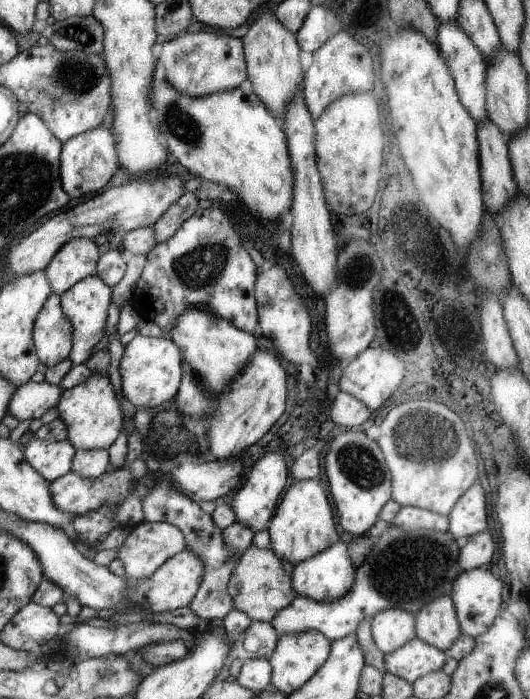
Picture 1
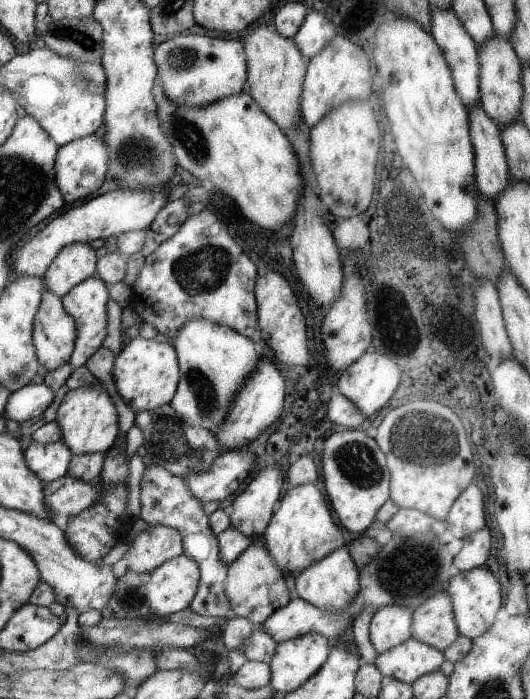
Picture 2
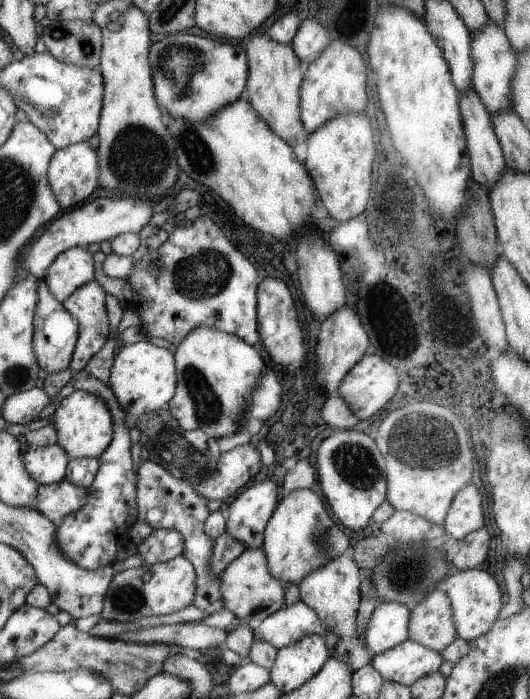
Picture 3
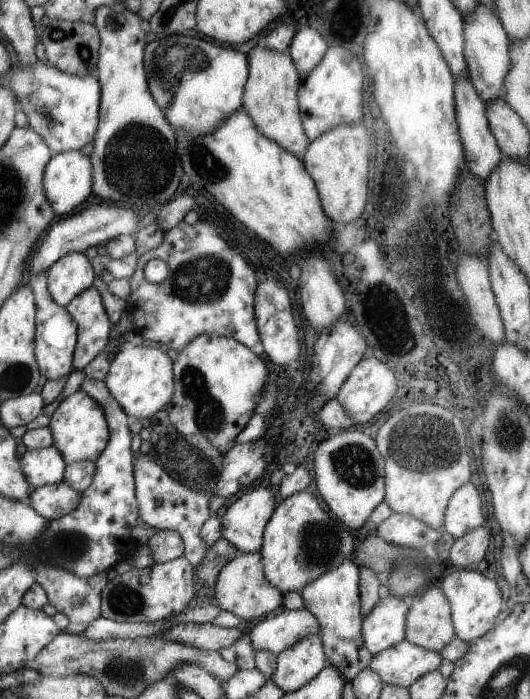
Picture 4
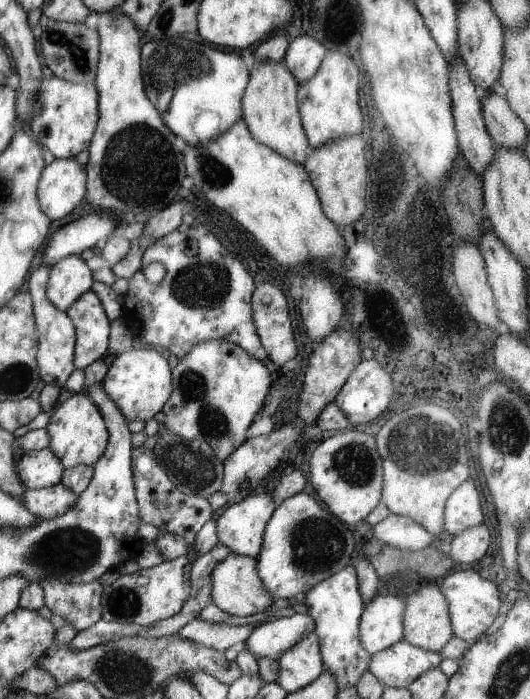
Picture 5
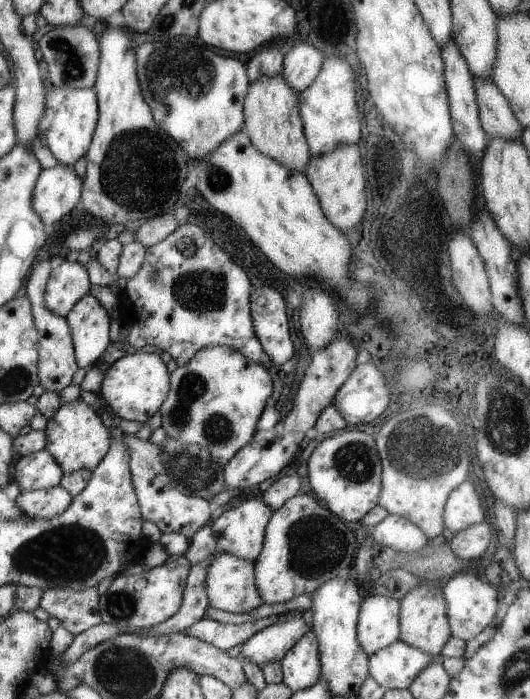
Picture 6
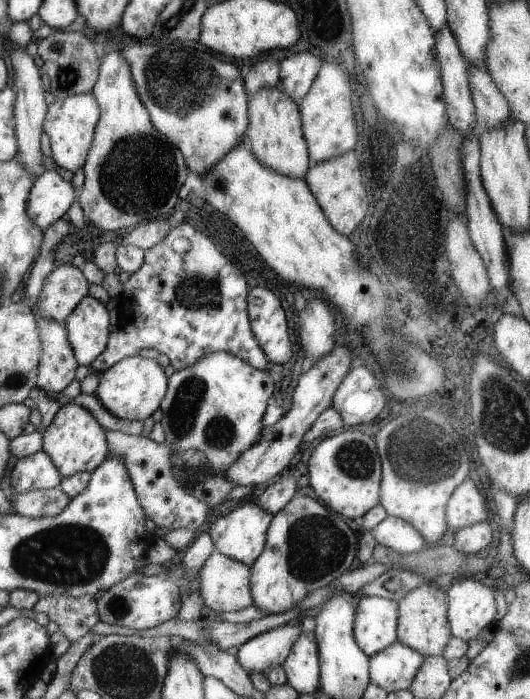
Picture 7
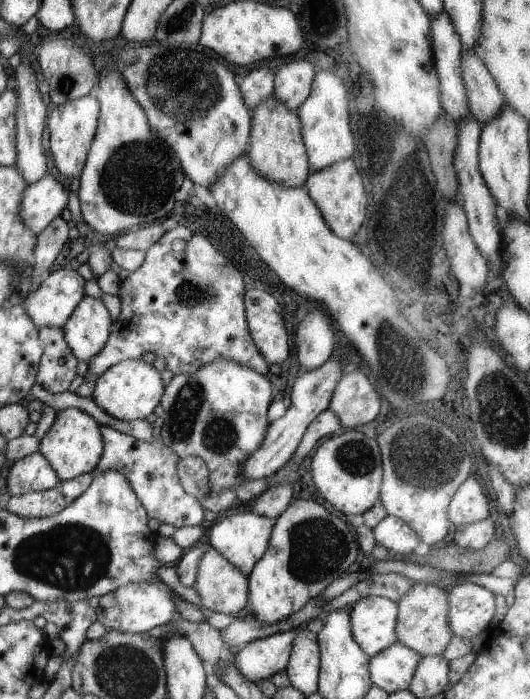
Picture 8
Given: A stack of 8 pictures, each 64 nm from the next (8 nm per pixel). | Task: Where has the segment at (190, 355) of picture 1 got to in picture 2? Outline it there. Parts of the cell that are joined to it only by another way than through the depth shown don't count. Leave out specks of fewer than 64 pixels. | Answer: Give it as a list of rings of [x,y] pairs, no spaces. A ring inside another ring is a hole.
[[[189,318],[170,343],[177,356],[179,380],[169,406],[183,424],[199,426],[209,432],[219,430],[239,386],[255,370],[260,359],[255,352],[254,341],[223,324],[209,322],[205,318]]]

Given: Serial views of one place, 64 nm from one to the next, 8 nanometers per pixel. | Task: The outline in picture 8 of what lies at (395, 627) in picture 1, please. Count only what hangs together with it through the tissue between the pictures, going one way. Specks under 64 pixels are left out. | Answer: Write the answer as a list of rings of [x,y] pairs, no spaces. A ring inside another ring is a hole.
[[[365,596],[356,600],[349,610],[349,624],[353,640],[365,656],[371,658],[396,641],[397,605],[379,596]]]

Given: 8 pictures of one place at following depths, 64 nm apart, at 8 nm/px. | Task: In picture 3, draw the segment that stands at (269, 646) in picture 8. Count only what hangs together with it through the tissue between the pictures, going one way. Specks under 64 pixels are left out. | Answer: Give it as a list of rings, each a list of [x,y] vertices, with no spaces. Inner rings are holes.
[[[301,599],[291,606],[283,606],[262,619],[261,624],[252,630],[255,640],[271,644],[275,650],[293,644],[305,634],[327,635],[327,628],[319,616],[305,606]]]

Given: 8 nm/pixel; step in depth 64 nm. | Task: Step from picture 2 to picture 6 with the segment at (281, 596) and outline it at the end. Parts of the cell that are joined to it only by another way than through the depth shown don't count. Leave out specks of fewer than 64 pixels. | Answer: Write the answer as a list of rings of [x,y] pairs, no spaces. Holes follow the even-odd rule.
[[[221,553],[211,562],[206,575],[208,606],[229,613],[245,614],[263,604],[254,580],[254,562]]]

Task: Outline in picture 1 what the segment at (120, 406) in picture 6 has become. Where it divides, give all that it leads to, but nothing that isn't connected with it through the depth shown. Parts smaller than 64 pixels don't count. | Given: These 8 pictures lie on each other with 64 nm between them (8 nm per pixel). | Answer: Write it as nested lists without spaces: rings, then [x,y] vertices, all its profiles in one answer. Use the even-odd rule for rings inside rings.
[[[136,334],[124,346],[123,356],[119,360],[119,377],[122,396],[135,409],[159,406],[174,398],[177,392],[181,380],[181,352],[171,339]]]

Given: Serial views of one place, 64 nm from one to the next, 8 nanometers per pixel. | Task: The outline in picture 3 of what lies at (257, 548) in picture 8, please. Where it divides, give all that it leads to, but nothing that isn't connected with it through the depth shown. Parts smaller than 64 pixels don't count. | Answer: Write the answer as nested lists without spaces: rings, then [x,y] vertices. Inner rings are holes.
[[[269,473],[265,480],[245,486],[245,490],[229,503],[225,513],[225,532],[243,542],[245,548],[262,546],[263,529],[278,503],[277,482],[271,476]]]

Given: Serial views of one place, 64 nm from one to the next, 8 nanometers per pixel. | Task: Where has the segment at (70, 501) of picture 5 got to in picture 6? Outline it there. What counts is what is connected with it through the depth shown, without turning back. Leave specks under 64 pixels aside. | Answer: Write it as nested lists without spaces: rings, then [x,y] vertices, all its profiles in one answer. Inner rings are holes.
[[[61,486],[33,491],[13,491],[14,502],[29,519],[51,519],[63,513],[73,501]]]

